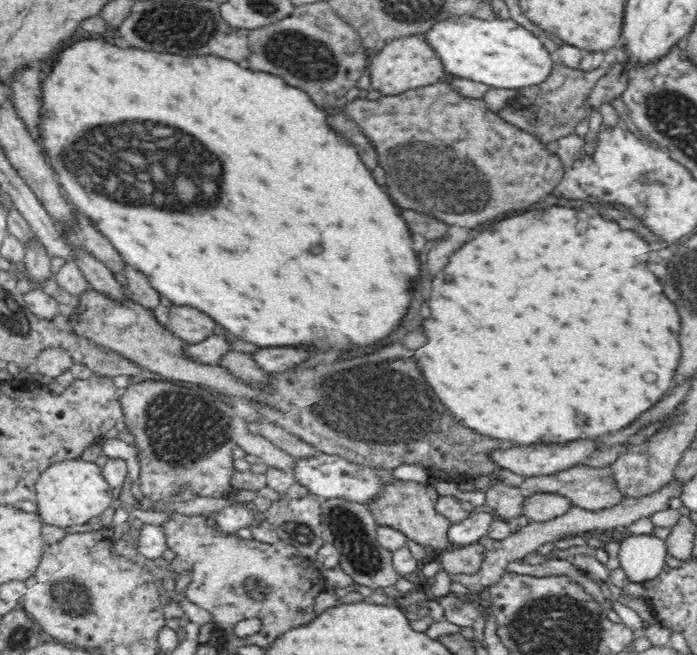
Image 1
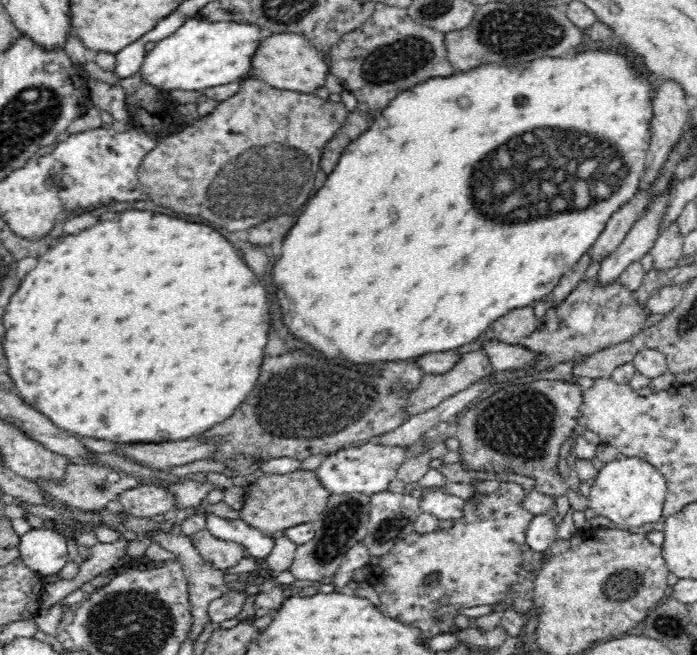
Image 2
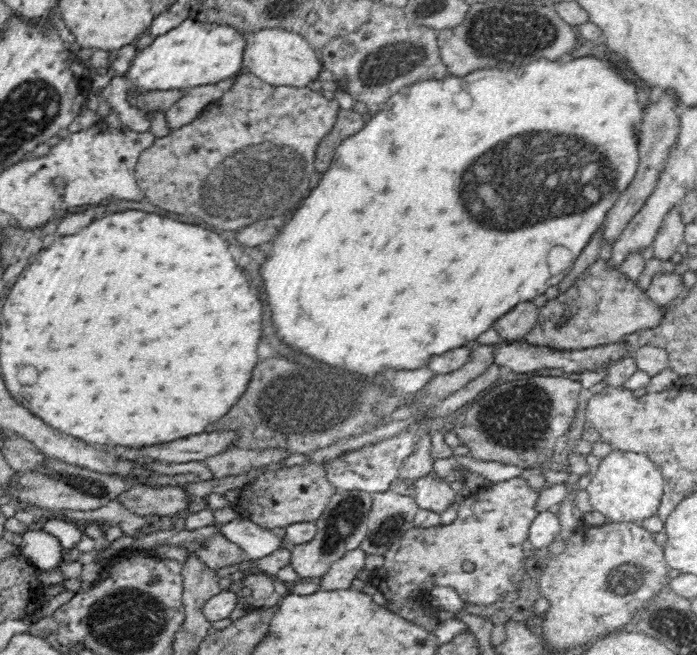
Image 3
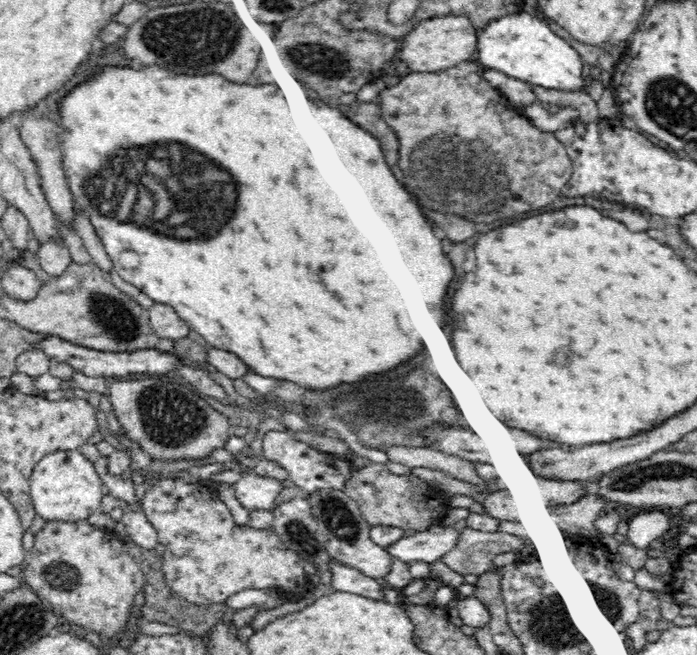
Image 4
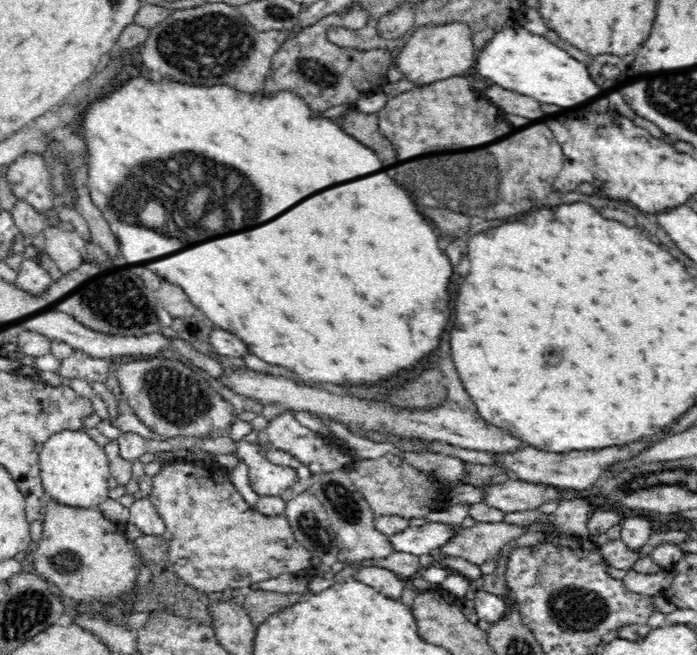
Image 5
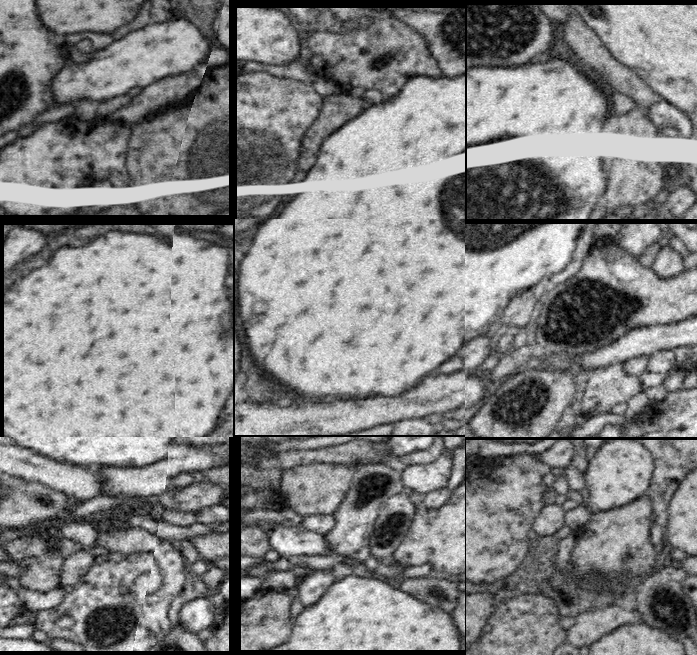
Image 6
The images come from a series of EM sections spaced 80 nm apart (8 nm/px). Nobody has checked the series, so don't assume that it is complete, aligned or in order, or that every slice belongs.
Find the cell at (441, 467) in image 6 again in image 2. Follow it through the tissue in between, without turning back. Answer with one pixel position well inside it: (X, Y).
(447, 507)

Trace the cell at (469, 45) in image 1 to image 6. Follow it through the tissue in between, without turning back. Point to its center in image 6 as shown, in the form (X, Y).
(162, 49)

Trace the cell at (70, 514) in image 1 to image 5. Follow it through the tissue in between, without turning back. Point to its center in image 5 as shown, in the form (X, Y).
(74, 470)

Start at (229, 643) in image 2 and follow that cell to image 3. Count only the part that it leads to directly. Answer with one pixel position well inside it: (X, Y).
(223, 651)

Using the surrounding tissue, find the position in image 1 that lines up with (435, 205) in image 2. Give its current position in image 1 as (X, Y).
(268, 201)

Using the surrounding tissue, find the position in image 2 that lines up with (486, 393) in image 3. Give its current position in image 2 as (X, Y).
(486, 393)

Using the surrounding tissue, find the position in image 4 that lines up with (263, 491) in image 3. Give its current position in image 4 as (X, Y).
(424, 496)

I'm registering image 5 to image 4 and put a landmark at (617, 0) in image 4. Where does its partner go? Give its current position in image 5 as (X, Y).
(619, 13)

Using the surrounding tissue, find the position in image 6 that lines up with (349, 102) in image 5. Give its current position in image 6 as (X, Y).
(355, 88)

